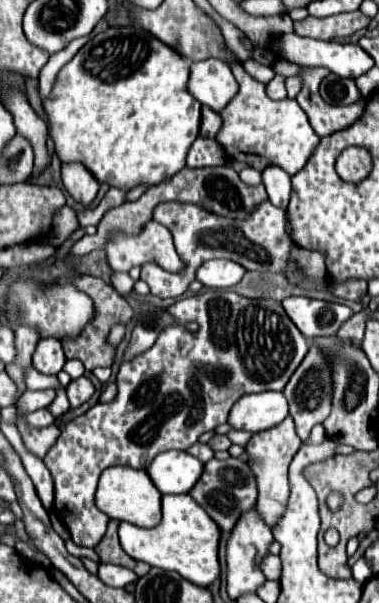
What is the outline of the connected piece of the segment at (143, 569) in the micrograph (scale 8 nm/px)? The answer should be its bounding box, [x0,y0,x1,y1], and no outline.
[95,521,149,577]

